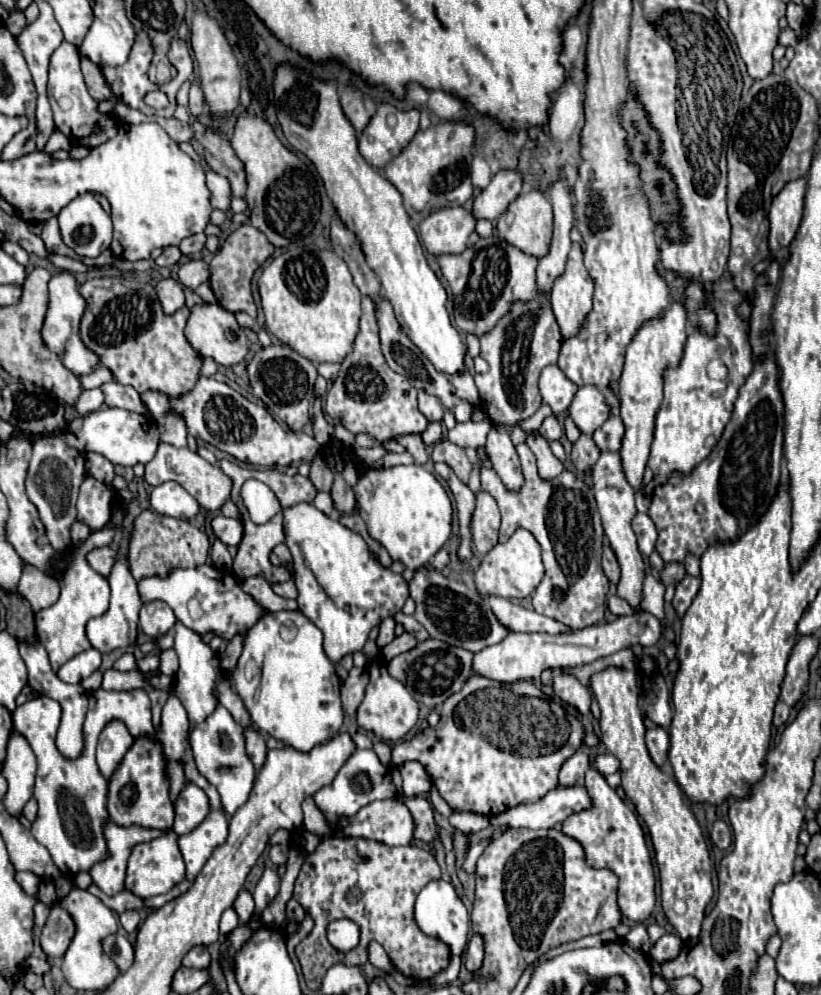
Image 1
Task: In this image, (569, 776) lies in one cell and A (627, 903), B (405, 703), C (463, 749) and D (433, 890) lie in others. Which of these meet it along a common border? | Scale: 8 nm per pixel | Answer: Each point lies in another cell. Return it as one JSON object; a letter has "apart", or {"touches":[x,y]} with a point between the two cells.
{"A":{"touches":[584,775]},"B":"apart","C":{"touches":[562,765]},"D":"apart"}

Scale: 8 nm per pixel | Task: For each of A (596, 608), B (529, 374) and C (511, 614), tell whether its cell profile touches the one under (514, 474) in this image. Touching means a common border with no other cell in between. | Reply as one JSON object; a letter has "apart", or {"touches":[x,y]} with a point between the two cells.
{"A":{"touches":[500,477]},"B":{"touches":[499,425]},"C":"apart"}

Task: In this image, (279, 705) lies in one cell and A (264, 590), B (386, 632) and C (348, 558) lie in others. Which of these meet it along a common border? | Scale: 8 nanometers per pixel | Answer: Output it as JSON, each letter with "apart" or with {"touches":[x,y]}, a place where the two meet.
{"A":{"touches":[281,610]},"B":"apart","C":{"touches":[322,634]}}

